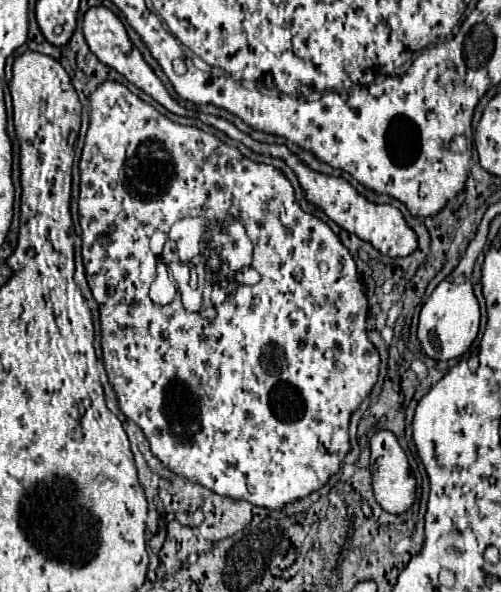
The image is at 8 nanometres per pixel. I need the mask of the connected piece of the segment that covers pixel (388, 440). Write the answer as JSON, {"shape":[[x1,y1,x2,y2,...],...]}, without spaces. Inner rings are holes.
{"shape":[[378,430,370,440,370,470,372,470,372,486,376,502,390,514,406,512,416,494,416,478,410,472,408,458,400,448,396,436,390,430]]}

